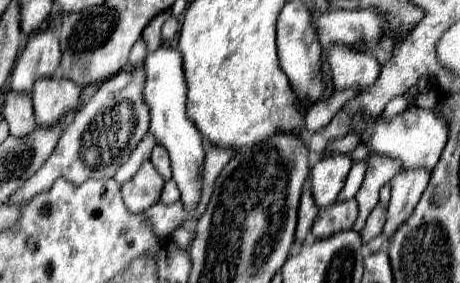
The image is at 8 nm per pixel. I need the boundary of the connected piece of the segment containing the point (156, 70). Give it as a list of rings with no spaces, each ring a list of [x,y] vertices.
[[[165,48],[147,54],[145,58],[145,102],[151,108],[151,134],[157,138],[159,144],[163,144],[171,158],[173,168],[173,180],[177,182],[181,190],[181,200],[187,210],[195,208],[201,192],[201,168],[203,168],[203,138],[195,124],[187,120],[185,114],[185,98],[187,98],[187,80],[183,70],[183,58],[177,48]]]

